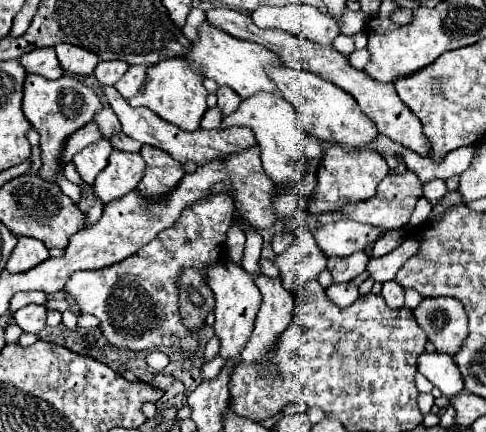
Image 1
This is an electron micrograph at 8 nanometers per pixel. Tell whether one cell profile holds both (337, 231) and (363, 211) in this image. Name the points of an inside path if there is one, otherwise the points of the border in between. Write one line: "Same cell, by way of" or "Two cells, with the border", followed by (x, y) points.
Two cells, with the border (338, 218), (353, 220), (354, 222), (359, 222), (360, 224), (369, 224), (372, 226), (382, 227), (383, 229), (387, 230)

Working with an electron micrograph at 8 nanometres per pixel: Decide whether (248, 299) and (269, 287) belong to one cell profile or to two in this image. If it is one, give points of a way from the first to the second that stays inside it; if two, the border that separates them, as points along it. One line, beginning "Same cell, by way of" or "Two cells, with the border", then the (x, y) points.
Two cells, with the border (241, 361), (242, 352), (250, 341), (250, 336), (253, 334), (254, 322), (257, 318), (259, 307), (262, 305), (262, 295), (254, 284), (251, 273)

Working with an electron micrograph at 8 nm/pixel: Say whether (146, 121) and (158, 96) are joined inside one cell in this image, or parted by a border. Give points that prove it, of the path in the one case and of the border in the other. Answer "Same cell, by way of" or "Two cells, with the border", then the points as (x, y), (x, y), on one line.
Two cells, with the border (128, 99), (130, 106), (149, 108), (154, 114), (162, 118), (163, 121), (175, 124), (179, 129), (193, 132), (200, 127)

